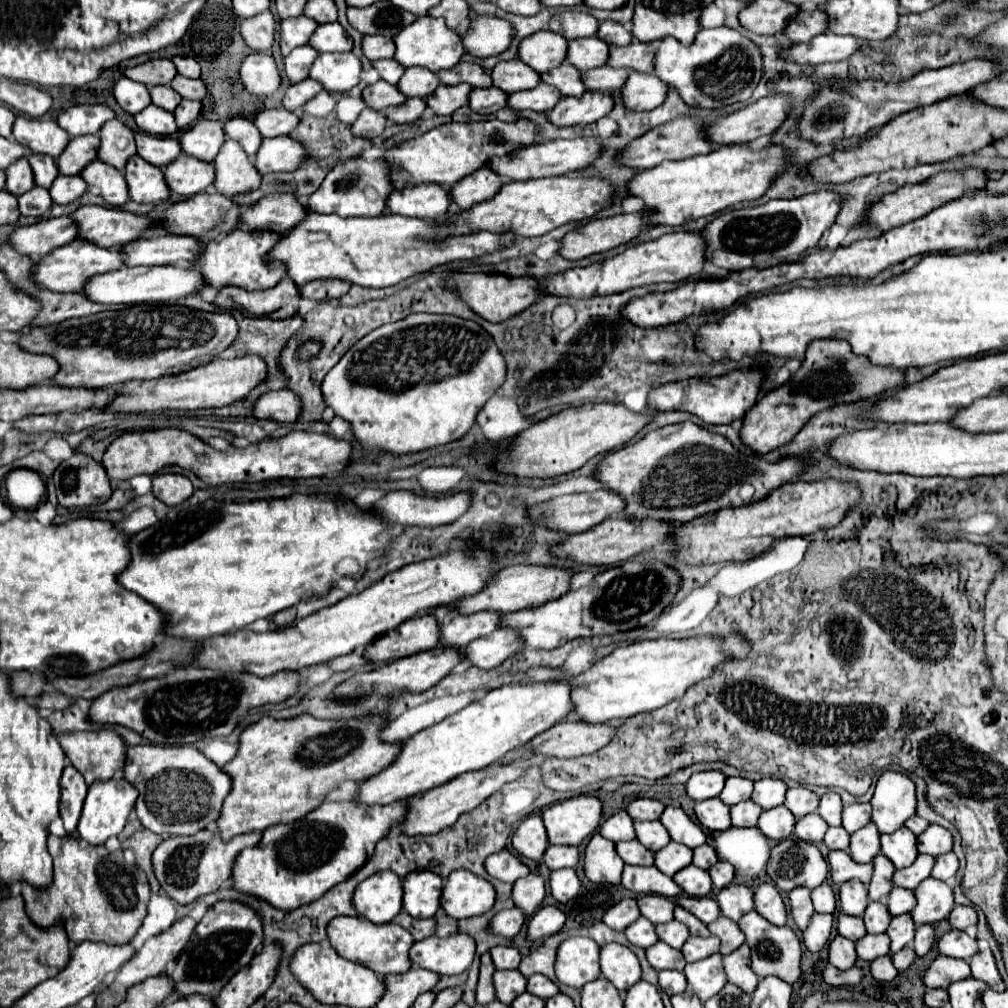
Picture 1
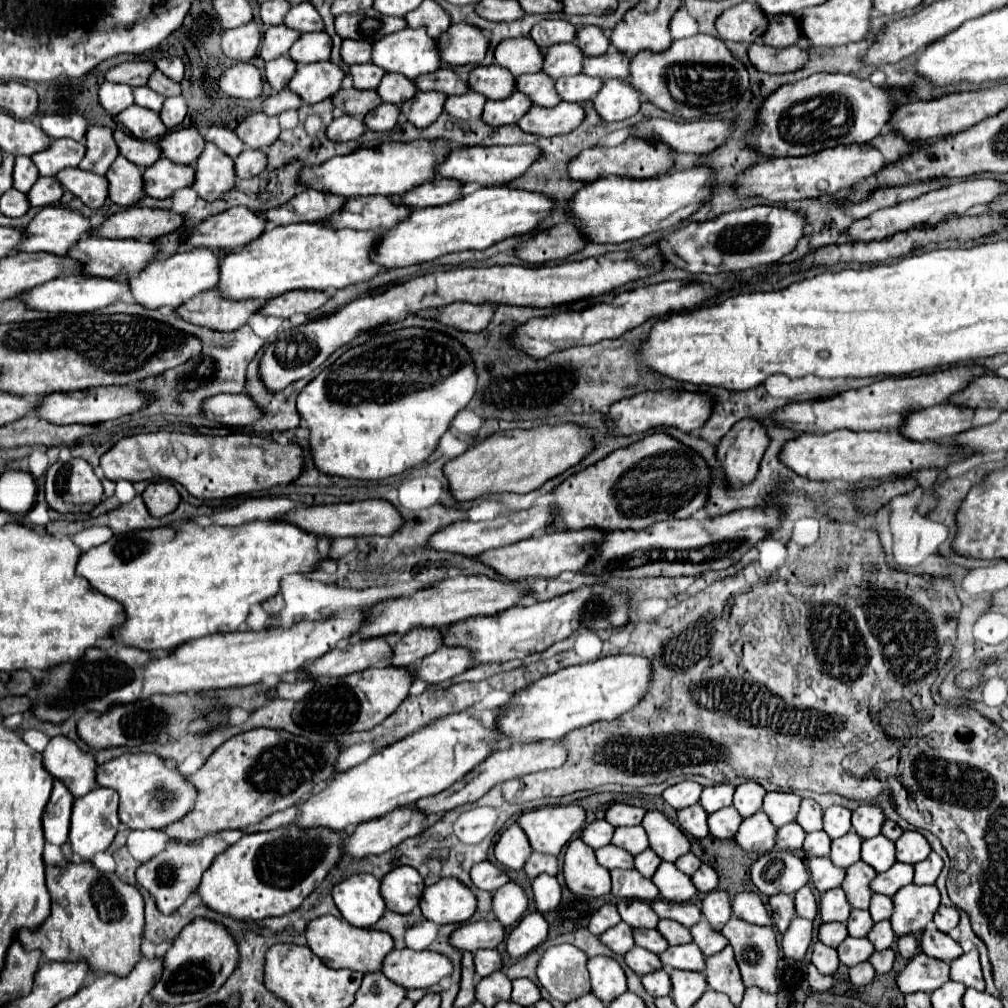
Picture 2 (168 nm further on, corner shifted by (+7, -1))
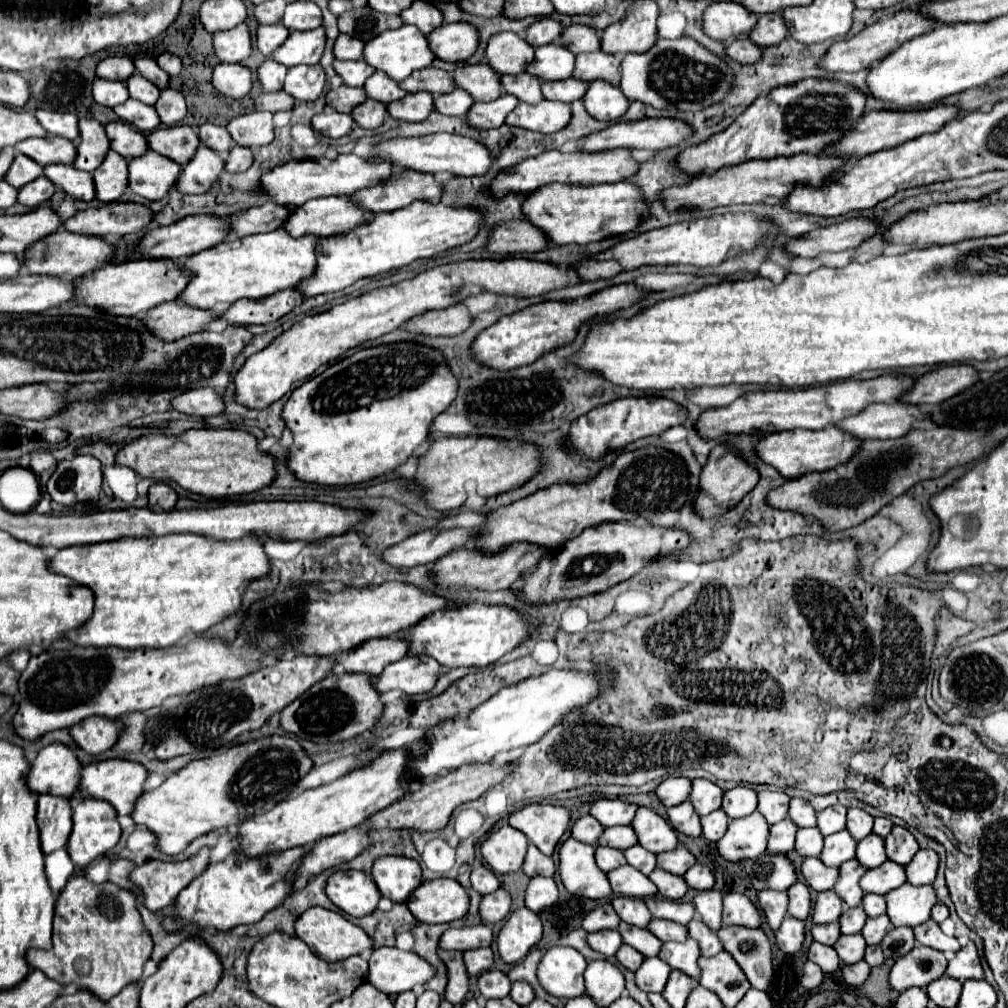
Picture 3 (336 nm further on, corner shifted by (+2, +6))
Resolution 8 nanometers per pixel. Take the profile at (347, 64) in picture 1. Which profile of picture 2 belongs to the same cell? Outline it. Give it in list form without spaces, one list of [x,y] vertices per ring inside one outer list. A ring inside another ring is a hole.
[[[333,61],[299,65],[297,73],[289,81],[289,87],[307,103],[319,103],[333,97],[341,89],[345,73]]]

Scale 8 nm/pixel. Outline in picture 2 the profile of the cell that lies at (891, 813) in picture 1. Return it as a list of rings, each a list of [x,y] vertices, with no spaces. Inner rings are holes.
[[[861,805],[853,811],[853,829],[863,837],[863,839],[871,839],[875,835],[881,833],[881,827],[885,823],[885,813],[879,805]]]

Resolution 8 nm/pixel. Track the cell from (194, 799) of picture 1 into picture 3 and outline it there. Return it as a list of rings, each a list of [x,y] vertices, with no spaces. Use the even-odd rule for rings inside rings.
[[[102,760],[102,762],[94,762],[82,768],[80,774],[80,784],[76,794],[70,798],[70,802],[74,800],[88,800],[88,798],[96,798],[96,800],[106,800],[108,804],[114,806],[116,814],[130,814],[138,796],[142,794],[142,784],[148,778],[148,770],[142,764],[130,762],[130,760]]]

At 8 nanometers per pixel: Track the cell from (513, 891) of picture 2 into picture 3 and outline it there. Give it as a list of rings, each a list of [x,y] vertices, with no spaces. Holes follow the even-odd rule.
[[[498,888],[494,894],[488,894],[480,902],[480,918],[484,924],[496,924],[510,914],[510,894]]]

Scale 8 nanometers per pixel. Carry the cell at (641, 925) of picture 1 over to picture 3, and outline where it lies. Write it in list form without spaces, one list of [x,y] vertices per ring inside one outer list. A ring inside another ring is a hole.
[[[600,930],[600,932],[588,934],[586,936],[586,944],[592,950],[596,950],[596,952],[600,952],[600,954],[610,958],[610,956],[616,954],[618,946],[622,946],[622,938],[620,938],[618,930]]]

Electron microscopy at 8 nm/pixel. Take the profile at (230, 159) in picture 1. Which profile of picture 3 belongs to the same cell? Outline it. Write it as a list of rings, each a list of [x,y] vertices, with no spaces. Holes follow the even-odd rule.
[[[204,144],[198,146],[194,160],[182,166],[182,172],[176,180],[176,190],[182,194],[204,194],[216,182],[224,170],[224,160]]]

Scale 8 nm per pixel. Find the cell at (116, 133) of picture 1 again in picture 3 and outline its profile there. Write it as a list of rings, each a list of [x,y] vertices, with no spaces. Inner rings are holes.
[[[80,118],[78,128],[80,144],[76,148],[76,160],[72,166],[84,172],[94,172],[110,150],[110,142],[106,138],[104,126],[92,118]]]

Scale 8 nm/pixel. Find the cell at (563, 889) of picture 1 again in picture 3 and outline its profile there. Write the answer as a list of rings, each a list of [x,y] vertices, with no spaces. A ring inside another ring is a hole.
[[[536,876],[530,880],[530,884],[526,888],[526,908],[530,908],[532,912],[538,914],[538,912],[550,908],[556,900],[558,900],[558,888],[556,888],[554,878]]]

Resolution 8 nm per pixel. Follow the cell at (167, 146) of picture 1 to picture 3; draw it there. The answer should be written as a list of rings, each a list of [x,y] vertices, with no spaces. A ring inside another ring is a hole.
[[[108,122],[104,130],[110,140],[110,148],[124,158],[136,158],[148,150],[146,136],[124,122]]]

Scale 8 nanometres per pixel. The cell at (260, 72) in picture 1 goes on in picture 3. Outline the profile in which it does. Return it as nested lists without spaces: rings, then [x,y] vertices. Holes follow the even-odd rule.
[[[216,64],[212,70],[212,86],[234,100],[244,98],[252,88],[252,74],[242,64]]]

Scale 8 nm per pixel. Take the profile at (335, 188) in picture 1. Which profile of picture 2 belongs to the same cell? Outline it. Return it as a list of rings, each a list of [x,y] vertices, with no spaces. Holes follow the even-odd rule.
[[[301,191],[285,205],[267,211],[267,221],[273,225],[289,225],[289,223],[319,223],[329,219],[345,207],[345,199],[337,199],[337,195],[321,195],[321,191]]]

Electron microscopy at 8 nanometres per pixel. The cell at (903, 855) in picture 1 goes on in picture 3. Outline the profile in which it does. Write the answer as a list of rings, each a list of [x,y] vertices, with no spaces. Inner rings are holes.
[[[870,834],[864,840],[860,840],[856,846],[856,860],[868,870],[880,866],[886,860],[886,850],[884,850],[882,838],[876,834]]]

